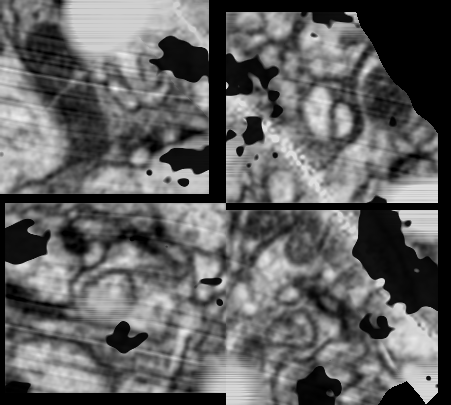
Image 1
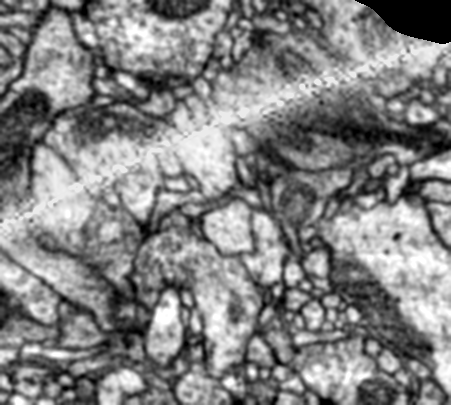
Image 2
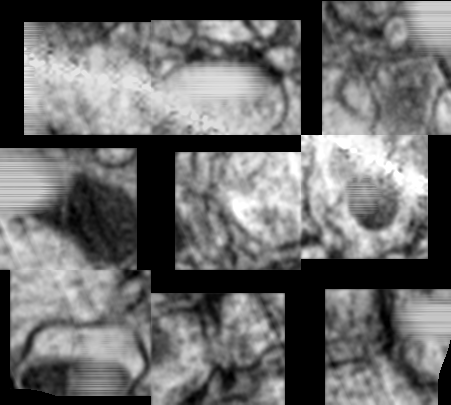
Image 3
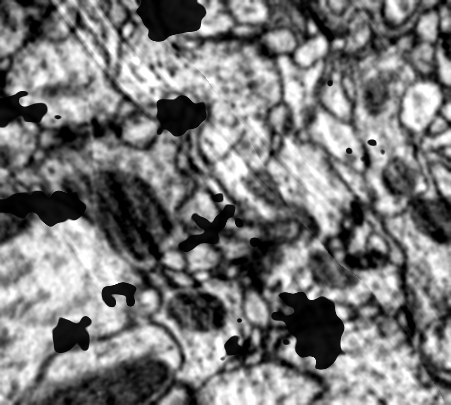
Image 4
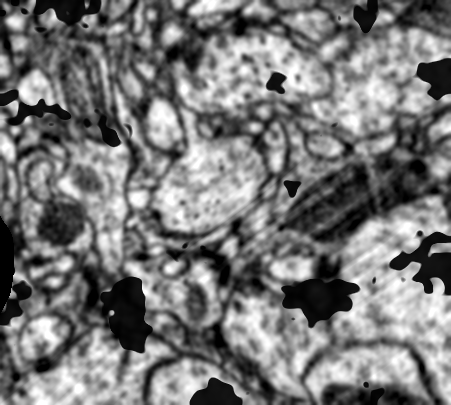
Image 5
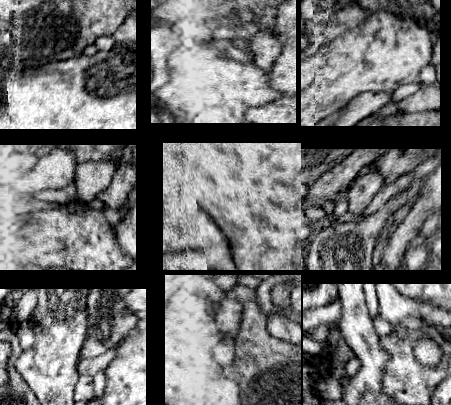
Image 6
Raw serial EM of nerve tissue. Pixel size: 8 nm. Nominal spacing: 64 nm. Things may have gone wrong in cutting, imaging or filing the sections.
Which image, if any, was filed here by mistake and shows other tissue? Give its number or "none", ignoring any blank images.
2

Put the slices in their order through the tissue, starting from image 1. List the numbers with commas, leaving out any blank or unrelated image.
1, 6, 5, 3, 4

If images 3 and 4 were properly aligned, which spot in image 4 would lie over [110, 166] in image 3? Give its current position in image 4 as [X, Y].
[137, 151]

